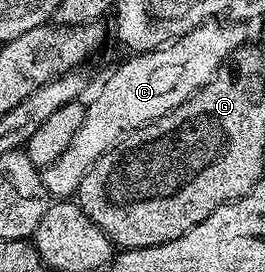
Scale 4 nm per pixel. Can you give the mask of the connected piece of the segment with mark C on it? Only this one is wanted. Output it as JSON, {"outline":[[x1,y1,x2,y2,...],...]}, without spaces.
{"outline":[[212,19,198,25,193,31,181,35,162,49,150,49,147,53,130,56,129,61,117,66,108,75,107,82,96,91,95,98,91,102,86,102,81,127,73,135,72,142,53,164,42,170,43,182,48,194,55,199,74,198,79,192,81,179,89,171,89,167,93,167,93,163,101,159,101,155,108,153,113,146,118,145,123,138,137,131,141,126,161,119,161,115,165,115,173,107,181,107,185,99,189,99,198,89,205,87,205,83,209,83,213,75,217,75,217,71,227,64,231,56,242,45,248,44,247,29,248,26,243,23,224,23,222,20]]}

